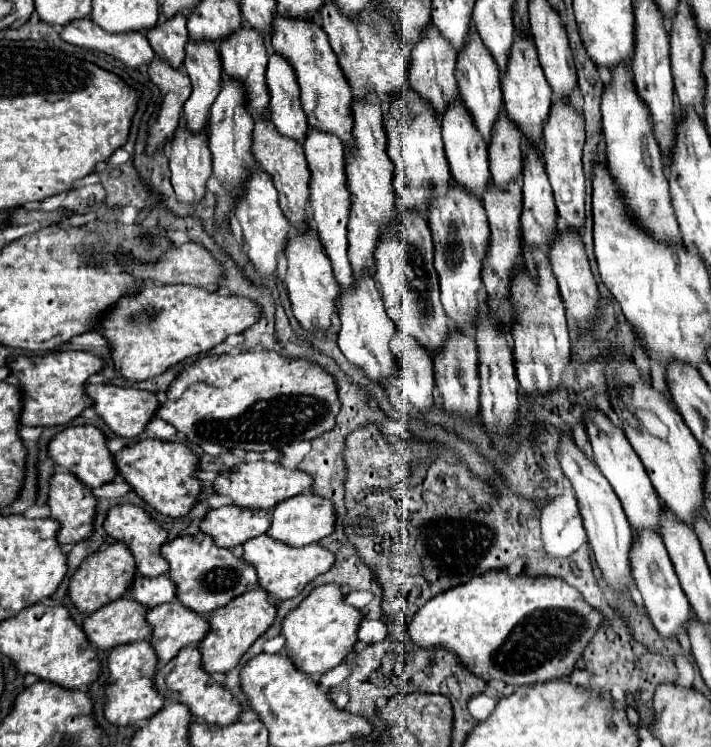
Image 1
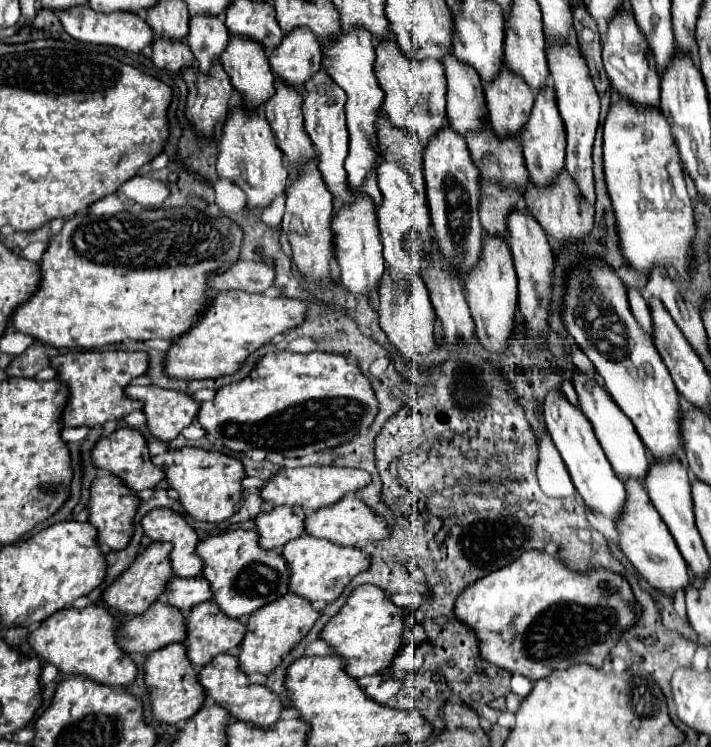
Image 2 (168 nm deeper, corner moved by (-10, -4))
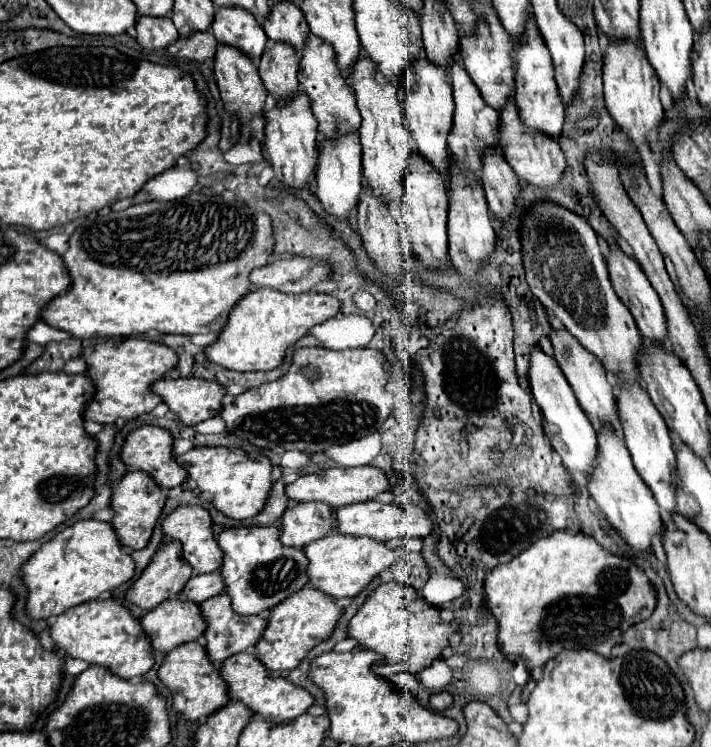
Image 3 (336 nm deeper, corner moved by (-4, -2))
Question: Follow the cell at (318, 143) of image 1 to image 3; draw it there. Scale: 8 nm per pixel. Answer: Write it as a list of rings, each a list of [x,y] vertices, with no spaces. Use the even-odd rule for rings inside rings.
[[[309,32],[309,44],[305,44],[305,52],[301,58],[299,68],[299,86],[305,90],[313,104],[313,114],[319,122],[319,138],[333,138],[335,132],[353,132],[361,124],[359,110],[355,106],[355,94],[351,92],[351,86],[341,76],[341,70],[337,68],[337,58],[333,52],[333,46],[325,40],[319,40],[319,36],[313,36]]]

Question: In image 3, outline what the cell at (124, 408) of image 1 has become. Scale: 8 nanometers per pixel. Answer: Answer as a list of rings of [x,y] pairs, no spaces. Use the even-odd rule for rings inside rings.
[[[201,378],[159,380],[153,384],[153,392],[159,394],[187,426],[217,416],[223,408],[223,398],[227,396],[225,386]]]

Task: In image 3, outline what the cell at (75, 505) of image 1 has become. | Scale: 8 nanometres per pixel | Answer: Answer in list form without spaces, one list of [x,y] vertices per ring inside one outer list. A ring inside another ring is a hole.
[[[131,470],[127,476],[121,478],[121,482],[117,486],[113,486],[111,508],[115,510],[115,518],[111,524],[117,530],[117,536],[123,546],[127,546],[131,550],[141,550],[149,544],[149,540],[153,536],[153,528],[165,506],[165,500],[167,500],[167,494],[163,492],[163,488],[149,474],[145,474],[141,470]]]

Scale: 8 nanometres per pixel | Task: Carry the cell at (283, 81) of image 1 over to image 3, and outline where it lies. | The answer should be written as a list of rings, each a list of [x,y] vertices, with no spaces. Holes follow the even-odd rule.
[[[275,4],[275,6],[271,6],[269,20],[265,20],[263,30],[271,40],[287,42],[297,52],[301,52],[305,36],[309,32],[305,16],[295,4]]]

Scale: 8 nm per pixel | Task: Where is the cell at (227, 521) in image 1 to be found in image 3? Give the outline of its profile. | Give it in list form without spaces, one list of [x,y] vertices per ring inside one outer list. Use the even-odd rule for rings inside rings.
[[[303,502],[295,508],[287,508],[281,518],[281,542],[285,546],[303,548],[313,540],[337,532],[333,512],[335,508],[323,502]]]

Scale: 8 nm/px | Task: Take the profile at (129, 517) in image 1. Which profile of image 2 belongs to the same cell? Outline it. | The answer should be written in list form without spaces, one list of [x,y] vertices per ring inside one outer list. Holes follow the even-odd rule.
[[[155,508],[141,520],[145,536],[157,542],[171,542],[173,550],[169,562],[175,576],[199,576],[201,560],[195,556],[195,546],[199,542],[195,530],[185,522],[183,514],[169,508]]]

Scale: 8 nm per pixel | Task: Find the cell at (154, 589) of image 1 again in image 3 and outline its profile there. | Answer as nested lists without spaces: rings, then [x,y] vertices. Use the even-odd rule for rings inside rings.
[[[215,570],[211,574],[197,574],[197,576],[193,576],[187,582],[187,586],[185,586],[181,596],[185,600],[193,600],[193,602],[201,604],[203,600],[213,598],[213,596],[223,594],[223,592],[225,592],[225,584],[221,580],[221,572]]]

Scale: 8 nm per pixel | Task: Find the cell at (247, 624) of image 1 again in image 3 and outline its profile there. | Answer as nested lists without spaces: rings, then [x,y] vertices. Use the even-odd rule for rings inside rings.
[[[305,586],[303,590],[289,596],[271,610],[267,630],[261,642],[255,646],[259,660],[273,672],[289,672],[297,668],[301,660],[313,650],[313,646],[317,646],[333,634],[341,616],[343,608],[335,604],[333,596],[325,596],[323,592],[317,592],[313,586]]]

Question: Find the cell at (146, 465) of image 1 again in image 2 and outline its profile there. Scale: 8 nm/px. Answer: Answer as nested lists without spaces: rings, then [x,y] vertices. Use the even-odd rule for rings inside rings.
[[[181,448],[153,456],[151,462],[165,472],[165,480],[171,490],[179,494],[179,504],[187,516],[201,522],[221,522],[235,512],[235,504],[241,500],[243,464],[239,458],[225,456],[221,452],[203,448]]]

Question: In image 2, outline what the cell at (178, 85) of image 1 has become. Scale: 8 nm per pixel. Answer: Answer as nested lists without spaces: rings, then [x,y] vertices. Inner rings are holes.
[[[155,38],[151,48],[153,48],[153,64],[161,70],[169,70],[177,74],[183,68],[195,64],[195,58],[185,42]]]

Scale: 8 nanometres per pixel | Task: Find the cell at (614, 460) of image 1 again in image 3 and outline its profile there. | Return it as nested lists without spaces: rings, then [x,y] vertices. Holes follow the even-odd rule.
[[[551,328],[551,344],[553,344],[553,354],[555,360],[559,362],[567,382],[571,384],[583,412],[591,418],[597,418],[601,422],[609,422],[613,426],[617,426],[617,408],[615,408],[615,396],[613,396],[613,384],[609,382],[609,376],[605,372],[605,368],[601,368],[601,360],[597,360],[597,356],[591,356],[589,352],[585,352],[585,348],[581,348],[581,342],[569,334],[565,328]]]

